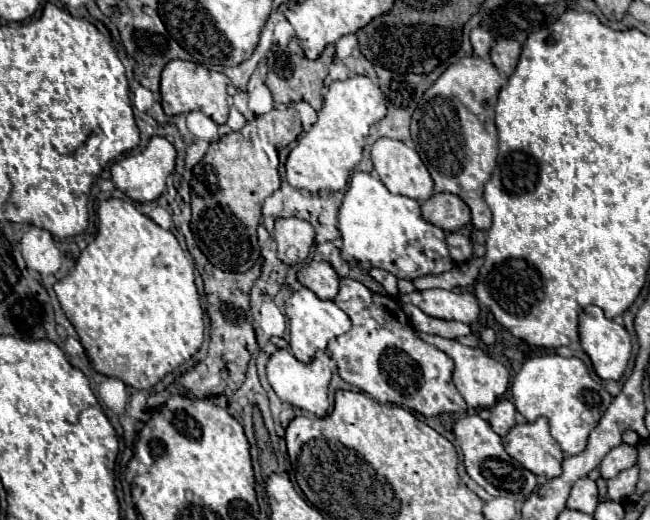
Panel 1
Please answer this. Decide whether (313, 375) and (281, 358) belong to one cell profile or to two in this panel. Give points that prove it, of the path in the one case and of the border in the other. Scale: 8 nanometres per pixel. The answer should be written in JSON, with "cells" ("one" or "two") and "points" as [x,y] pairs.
{"cells":"one","points":[[296,367]]}

